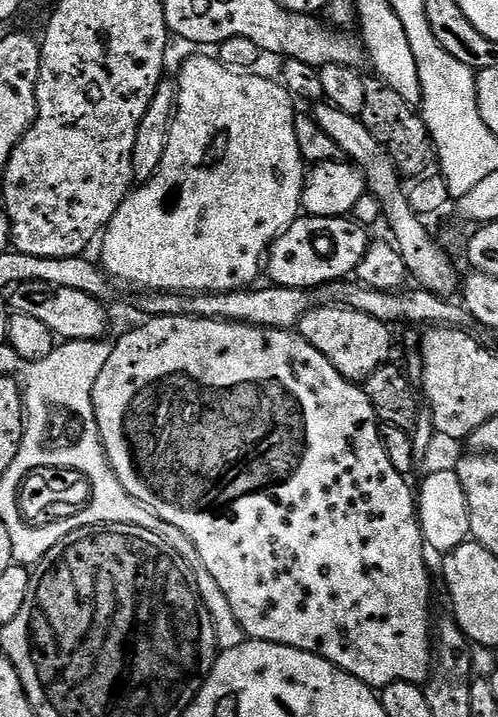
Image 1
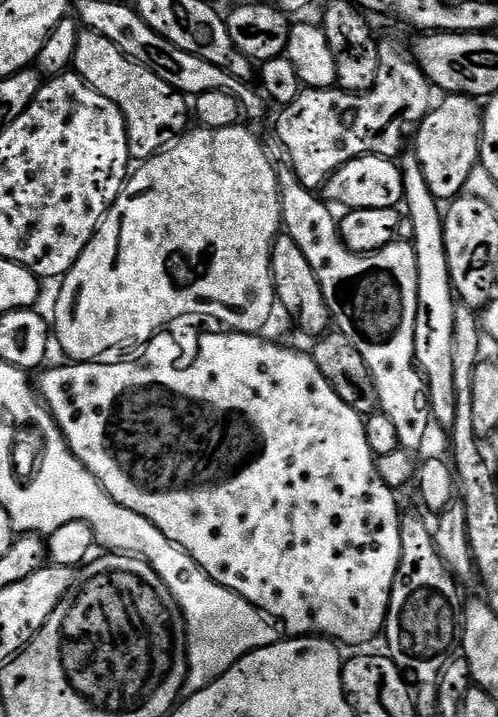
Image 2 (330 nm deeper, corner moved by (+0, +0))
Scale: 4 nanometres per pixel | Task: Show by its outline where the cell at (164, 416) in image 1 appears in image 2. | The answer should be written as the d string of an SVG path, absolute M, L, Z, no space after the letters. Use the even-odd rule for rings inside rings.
M231 330L219 331L202 333L200 341L196 344L196 352L187 352L178 341L167 340L167 335L157 334L147 341L146 347L143 349L143 351L145 350L144 356L138 357L137 360L116 360L113 364L104 364L108 362L64 362L61 368L52 368L45 374L44 392L42 388L43 399L52 415L56 417L56 423L60 425L64 437L68 440L70 450L76 455L78 462L82 462L82 466L86 466L86 470L90 470L90 474L94 474L94 478L108 491L110 498L114 498L114 502L126 506L126 510L134 510L134 514L142 514L142 518L154 522L154 526L158 526L158 530L162 530L162 534L166 534L166 538L170 538L170 542L174 542L182 550L186 550L186 554L190 554L190 558L194 558L194 562L198 562L198 566L202 566L202 570L206 570L206 574L210 578L214 578L214 582L218 582L218 586L226 586L226 590L246 598L246 602L250 602L258 611L271 617L289 637L327 636L328 639L337 641L341 645L368 644L375 636L379 637L383 633L384 624L388 620L390 594L394 586L394 578L398 574L398 562L402 558L402 534L400 533L402 517L400 517L400 508L396 505L397 493L390 486L386 486L386 482L382 482L382 474L378 474L376 469L378 458L370 448L370 438L366 438L365 417L363 415L360 417L361 409L357 405L347 404L340 397L338 390L328 381L326 374L318 366L318 362L307 351L299 352L296 348L283 348L282 345L275 344L272 340L263 340L265 337L260 334Z

